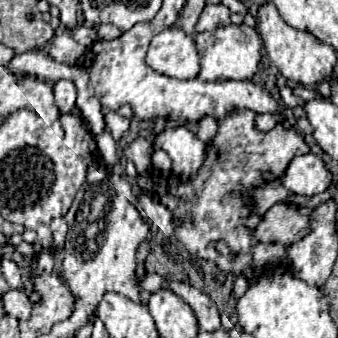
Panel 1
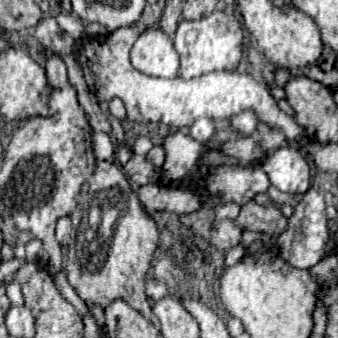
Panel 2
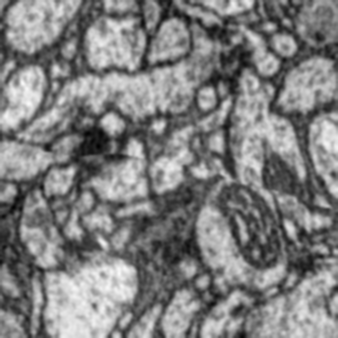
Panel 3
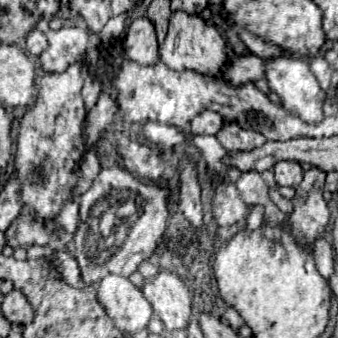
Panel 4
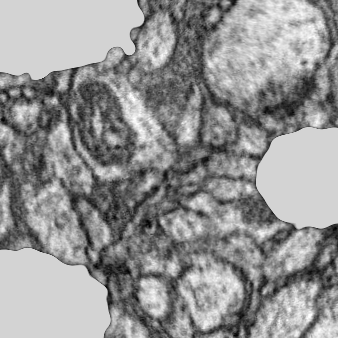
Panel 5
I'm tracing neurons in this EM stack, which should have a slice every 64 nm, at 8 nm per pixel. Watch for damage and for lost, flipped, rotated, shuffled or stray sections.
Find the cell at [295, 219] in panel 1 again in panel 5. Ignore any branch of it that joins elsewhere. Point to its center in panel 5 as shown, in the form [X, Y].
[219, 127]

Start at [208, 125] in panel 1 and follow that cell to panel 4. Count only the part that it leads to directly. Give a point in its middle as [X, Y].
[209, 123]

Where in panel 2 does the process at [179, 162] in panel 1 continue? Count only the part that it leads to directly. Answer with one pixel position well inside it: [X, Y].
[183, 151]

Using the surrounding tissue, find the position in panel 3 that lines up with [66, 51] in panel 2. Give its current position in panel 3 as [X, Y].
[259, 53]

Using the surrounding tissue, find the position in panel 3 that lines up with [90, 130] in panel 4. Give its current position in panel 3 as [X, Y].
[225, 124]

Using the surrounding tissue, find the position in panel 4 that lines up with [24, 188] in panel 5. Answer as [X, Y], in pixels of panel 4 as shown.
[26, 153]

